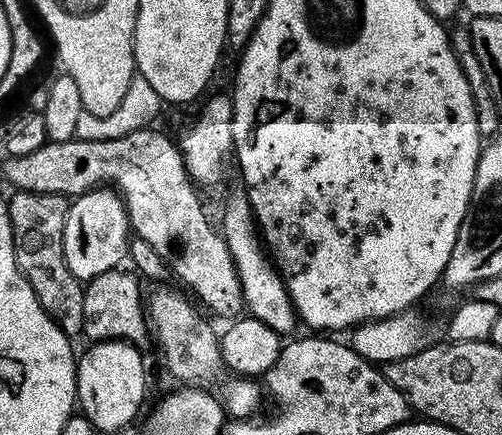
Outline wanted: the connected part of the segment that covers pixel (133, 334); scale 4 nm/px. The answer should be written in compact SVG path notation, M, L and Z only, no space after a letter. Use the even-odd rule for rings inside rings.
M126 268L109 270L84 286L84 328L82 334L94 342L121 340L142 344L148 338L148 310L144 305L144 290L139 275Z

